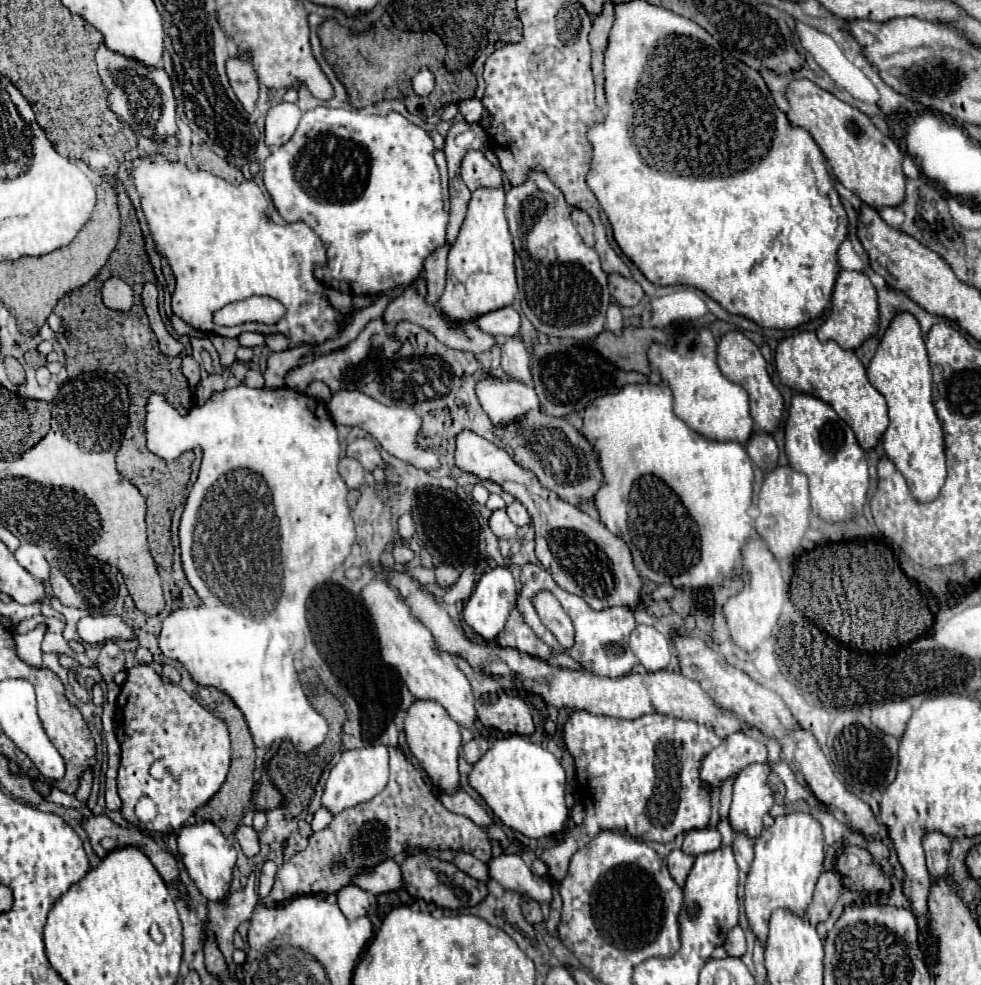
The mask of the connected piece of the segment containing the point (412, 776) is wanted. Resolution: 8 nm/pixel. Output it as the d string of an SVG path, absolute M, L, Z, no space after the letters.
M389 746L389 768L389 782L377 798L333 816L331 824L325 830L311 834L305 850L287 860L297 868L301 884L297 886L297 890L277 894L283 898L263 898L261 902L265 902L265 906L271 906L271 902L283 902L291 896L339 892L343 886L349 886L357 874L369 872L385 858L395 858L397 854L405 852L407 842L431 850L469 852L481 862L491 860L491 842L487 832L469 818L449 812L433 796L421 772L405 758L405 754L397 746Z

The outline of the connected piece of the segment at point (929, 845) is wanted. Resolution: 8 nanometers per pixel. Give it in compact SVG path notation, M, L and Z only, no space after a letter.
M929 832L923 838L923 848L925 848L927 870L931 880L943 878L949 868L949 850L951 850L949 838L939 832Z

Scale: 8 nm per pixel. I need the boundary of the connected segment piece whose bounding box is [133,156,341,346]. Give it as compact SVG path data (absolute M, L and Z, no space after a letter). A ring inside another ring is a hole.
M161 156L135 160L133 176L137 190L141 194L141 206L147 216L147 224L157 246L157 252L165 256L175 274L175 292L171 298L173 314L179 316L183 322L193 326L203 334L219 334L225 338L237 338L241 332L261 332L261 334L285 334L289 336L291 344L297 346L303 342L325 342L329 338L339 336L341 328L337 326L337 310L329 304L323 294L321 282L315 280L313 270L315 266L323 266L325 246L319 236L305 224L273 224L265 220L267 214L267 198L263 190L253 182L243 182L241 186L233 186L223 178L205 172L205 170L189 170L181 162L167 162ZM249 296L269 296L279 300L285 306L285 316L275 324L261 324L261 322L247 322L235 328L223 328L213 324L213 312L223 308L225 304L249 298Z

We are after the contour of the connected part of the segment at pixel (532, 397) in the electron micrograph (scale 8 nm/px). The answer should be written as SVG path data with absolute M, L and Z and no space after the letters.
M485 378L477 384L477 398L495 426L509 426L525 418L527 410L539 408L539 398L533 386L525 386L517 380Z

